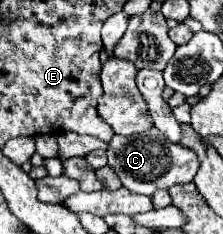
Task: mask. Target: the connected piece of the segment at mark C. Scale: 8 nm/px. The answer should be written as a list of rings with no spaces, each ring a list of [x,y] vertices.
[[[150,129],[144,137],[112,137],[108,149],[108,165],[116,171],[122,185],[132,193],[152,195],[156,189],[170,189],[172,185],[184,185],[194,179],[200,169],[196,153],[182,145],[168,145],[158,129]]]

